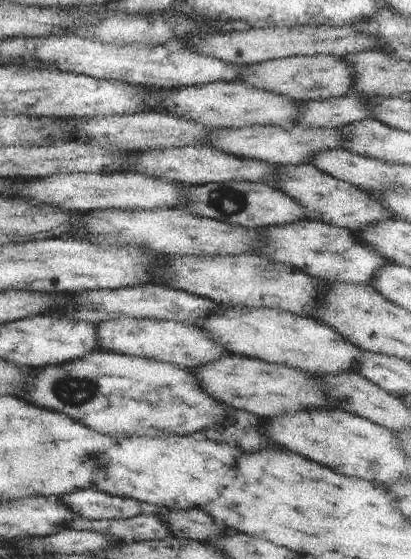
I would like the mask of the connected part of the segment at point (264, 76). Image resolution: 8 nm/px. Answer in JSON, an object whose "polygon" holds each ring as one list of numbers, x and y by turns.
{"polygon":[[317,54,272,59,255,65,245,65,240,82,297,103,305,103,311,100,328,100,346,96,353,89,353,79,353,68,345,59]]}

